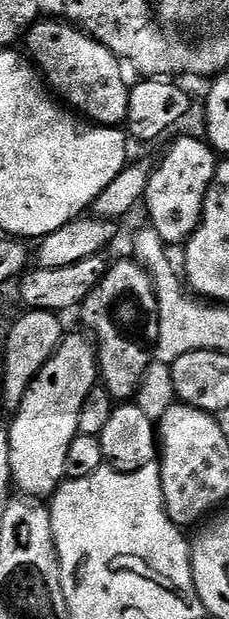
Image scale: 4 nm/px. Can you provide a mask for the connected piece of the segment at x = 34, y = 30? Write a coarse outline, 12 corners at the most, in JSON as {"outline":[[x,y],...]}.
{"outline":[[48,17],[25,32],[28,58],[78,116],[125,123],[122,60]]}

